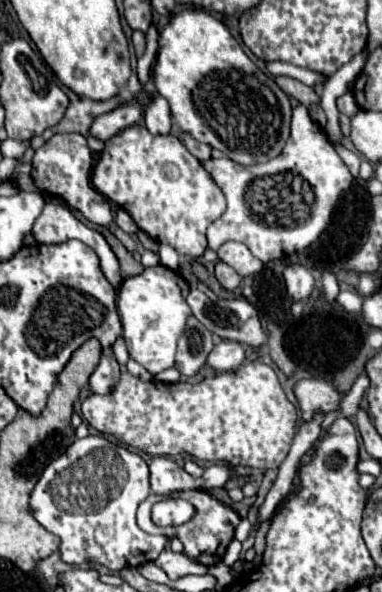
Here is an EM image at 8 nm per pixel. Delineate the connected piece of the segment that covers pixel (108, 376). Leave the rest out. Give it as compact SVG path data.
M104 350L100 364L96 366L96 370L92 372L92 376L88 380L88 390L90 390L90 394L110 394L114 390L114 386L118 384L118 378L120 378L118 362L116 362L112 350Z

